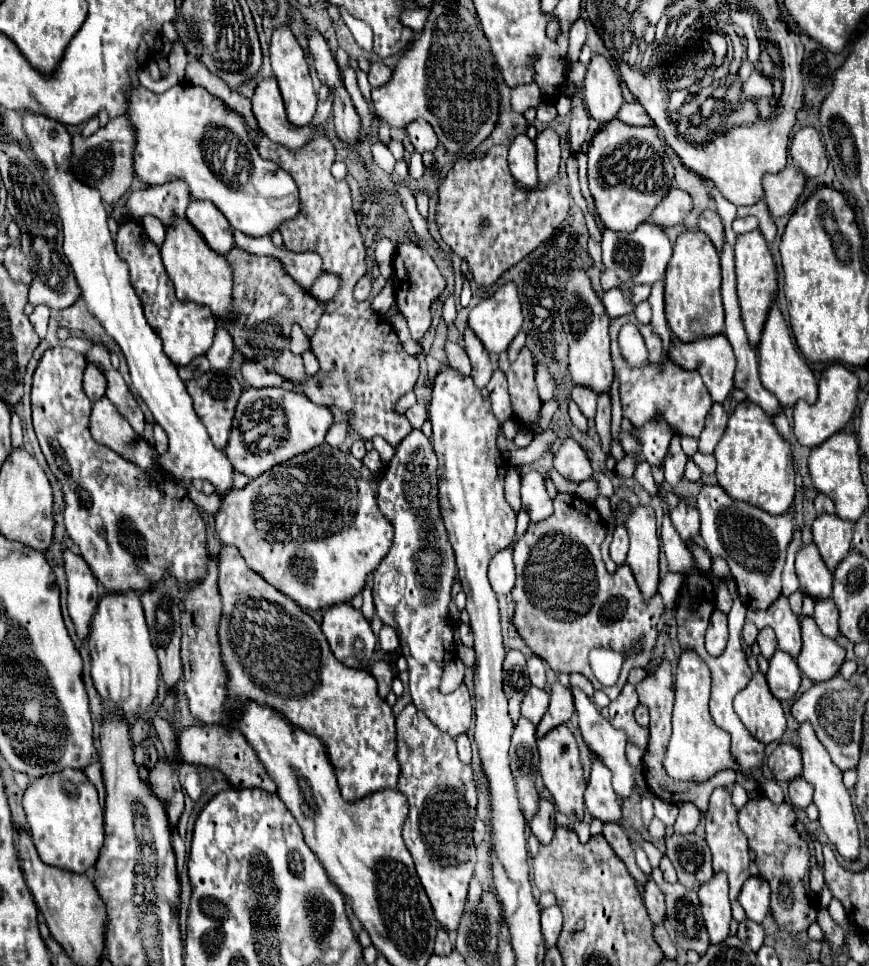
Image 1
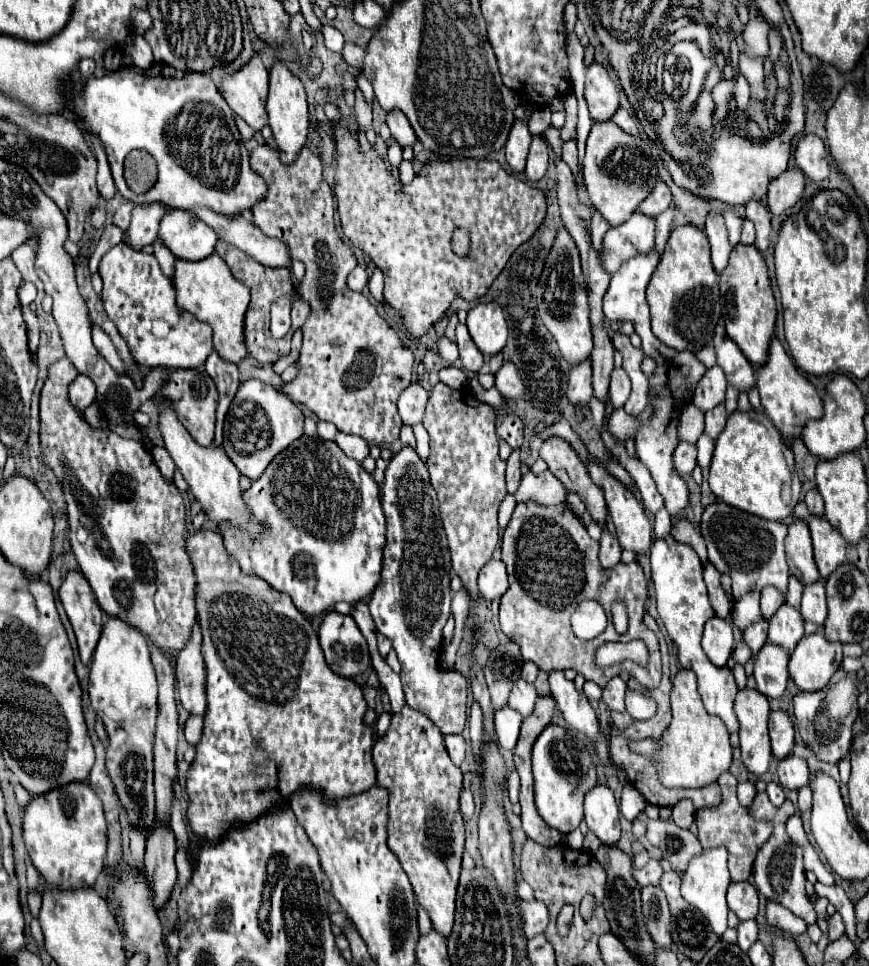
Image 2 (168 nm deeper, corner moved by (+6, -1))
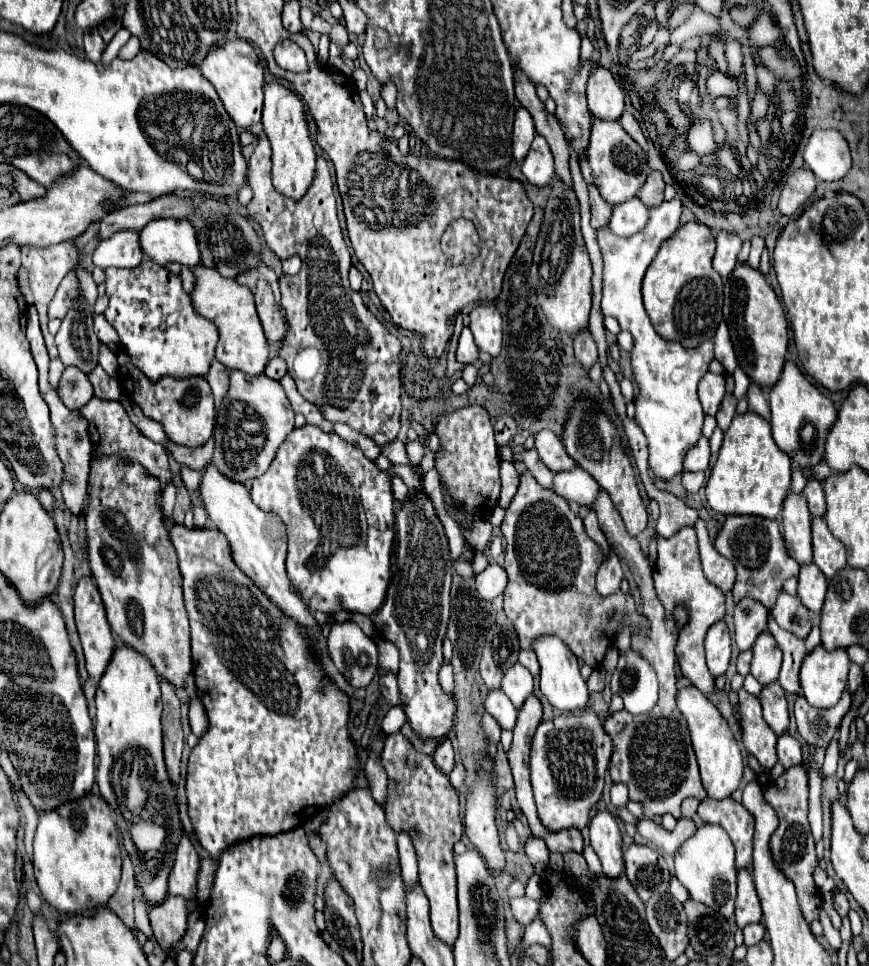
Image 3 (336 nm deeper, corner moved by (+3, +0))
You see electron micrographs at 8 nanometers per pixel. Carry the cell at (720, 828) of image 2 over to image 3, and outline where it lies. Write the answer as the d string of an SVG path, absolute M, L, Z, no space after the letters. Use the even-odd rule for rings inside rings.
M725 798L701 800L697 814L707 824L719 824L729 834L737 850L737 868L751 868L751 844L753 844L753 816L743 808L743 804Z

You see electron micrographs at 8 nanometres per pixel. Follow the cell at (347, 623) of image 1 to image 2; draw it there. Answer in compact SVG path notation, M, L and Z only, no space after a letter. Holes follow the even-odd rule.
M330 611L320 623L320 647L330 669L342 677L354 677L368 669L370 653L352 615Z

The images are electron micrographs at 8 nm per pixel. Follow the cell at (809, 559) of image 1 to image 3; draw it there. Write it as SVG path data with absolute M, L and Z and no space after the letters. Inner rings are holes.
M789 492L783 500L783 538L787 552L799 560L799 564L811 564L813 554L811 554L811 514L807 510L807 500L803 494Z

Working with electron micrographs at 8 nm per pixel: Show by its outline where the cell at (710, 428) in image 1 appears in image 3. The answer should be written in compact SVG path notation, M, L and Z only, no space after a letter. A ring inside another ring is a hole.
M725 394L725 398L723 398L723 402L721 402L721 408L719 408L719 412L717 412L717 424L719 424L719 428L725 432L727 428L729 428L729 424L731 424L731 420L733 420L733 416L735 416L735 406L737 406L737 398L733 396L733 394Z

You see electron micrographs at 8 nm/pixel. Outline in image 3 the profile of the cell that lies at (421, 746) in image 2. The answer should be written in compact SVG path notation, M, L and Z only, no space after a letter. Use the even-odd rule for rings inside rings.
M391 734L383 748L383 766L389 776L389 800L385 816L395 832L407 832L417 848L419 882L429 900L429 916L433 932L447 946L453 946L459 936L457 886L453 868L453 844L461 840L463 824L459 818L459 796L447 774L437 770L431 756L417 752L401 734Z

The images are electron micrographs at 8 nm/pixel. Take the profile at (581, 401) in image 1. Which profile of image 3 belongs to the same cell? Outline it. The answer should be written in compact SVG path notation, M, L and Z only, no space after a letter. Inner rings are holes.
M589 330L577 332L573 342L575 342L575 358L589 370L593 366L593 362L597 360L597 344L595 344L591 332Z

